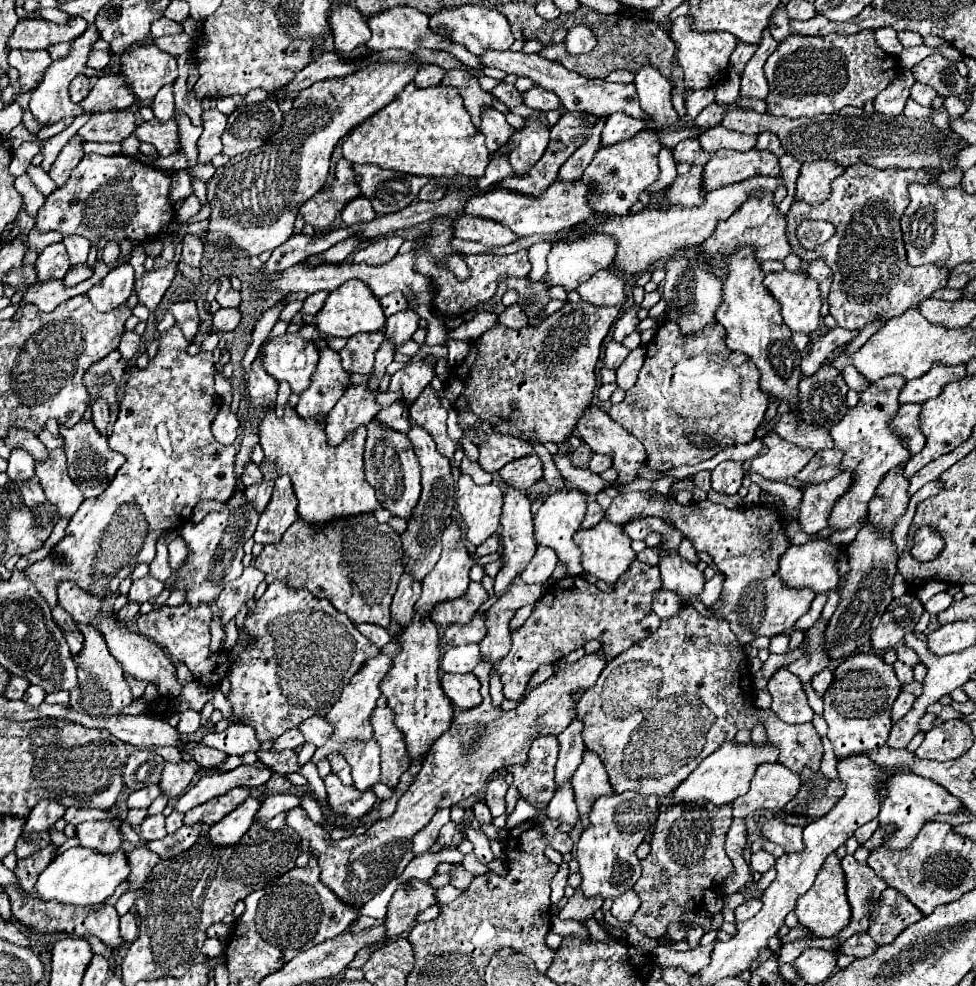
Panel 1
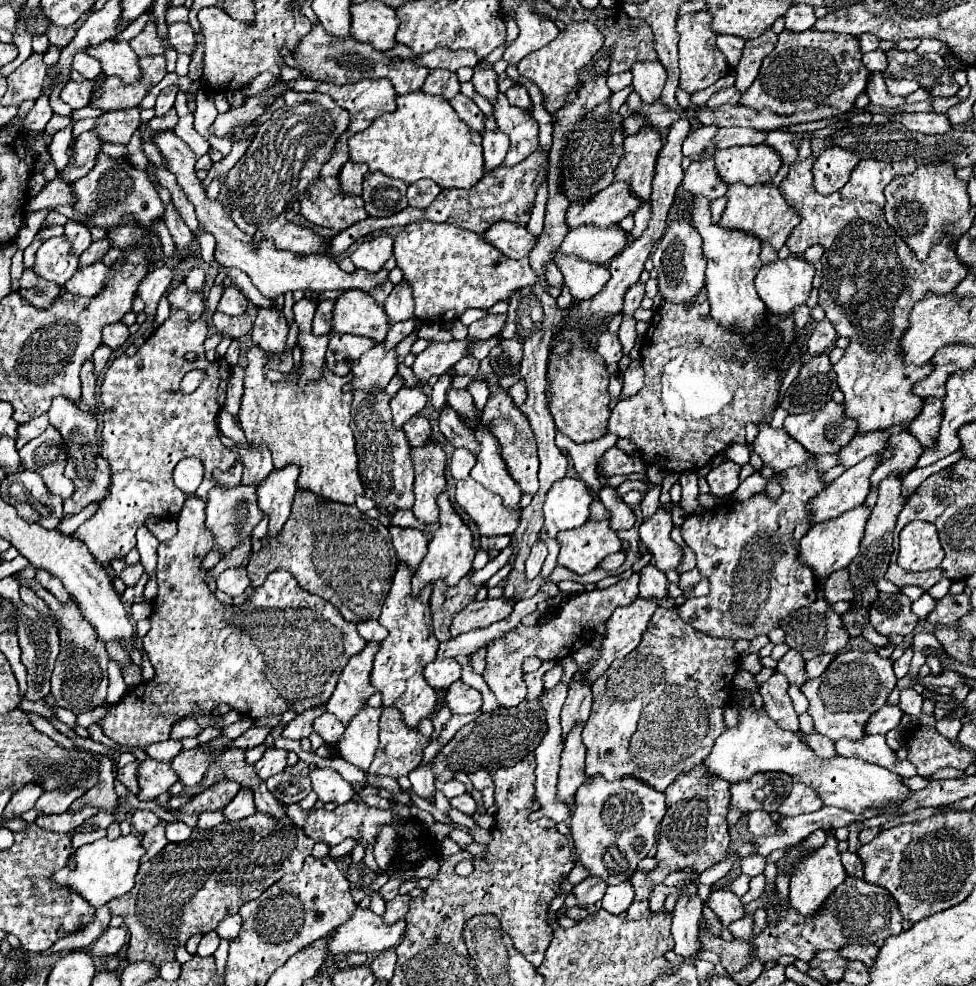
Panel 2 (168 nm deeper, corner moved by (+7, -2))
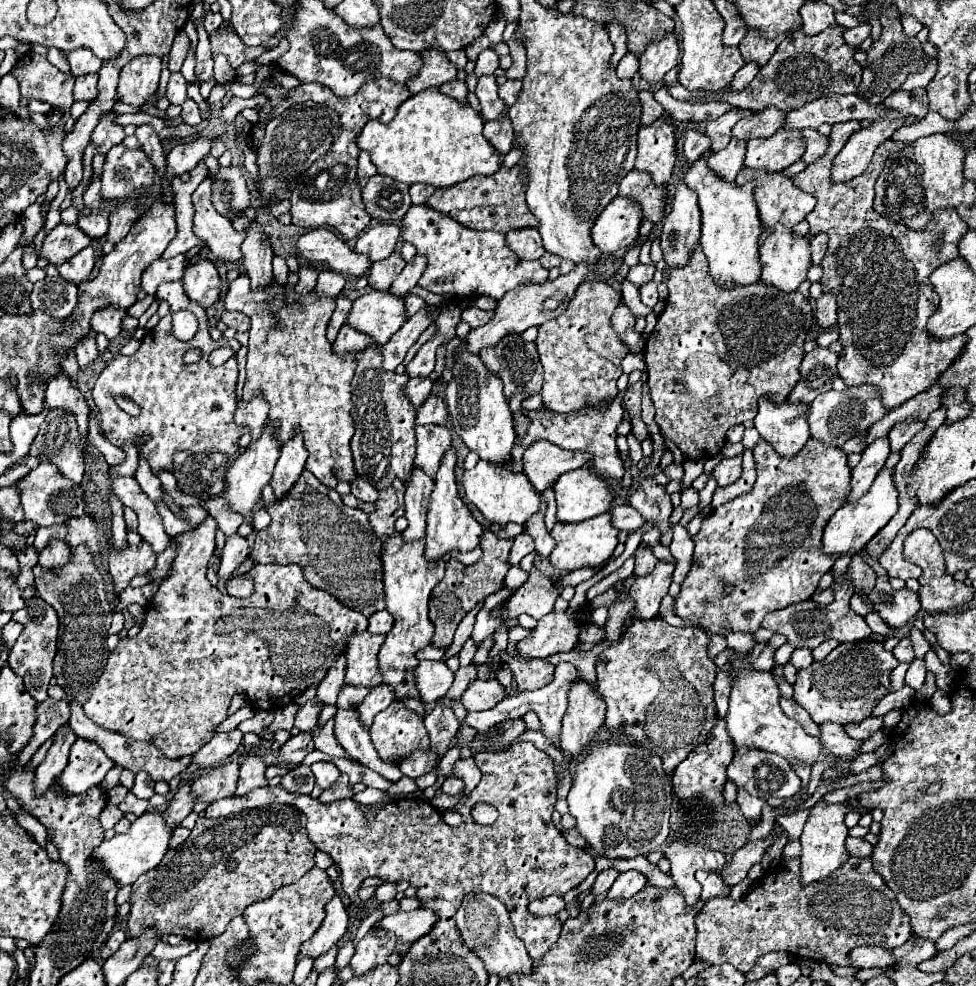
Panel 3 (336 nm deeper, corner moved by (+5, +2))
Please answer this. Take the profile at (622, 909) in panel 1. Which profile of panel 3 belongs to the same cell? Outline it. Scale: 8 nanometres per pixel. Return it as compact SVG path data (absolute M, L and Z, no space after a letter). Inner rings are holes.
M625 871L619 873L619 877L615 879L615 883L611 885L611 889L607 891L609 899L629 899L633 897L637 891L641 891L645 887L647 879L643 873L639 871Z

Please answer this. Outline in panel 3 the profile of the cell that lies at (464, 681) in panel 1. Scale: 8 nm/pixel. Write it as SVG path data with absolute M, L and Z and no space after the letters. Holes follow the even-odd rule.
M475 679L467 687L467 691L461 695L461 703L467 711L485 711L485 709L491 709L493 705L497 705L497 701L503 697L505 697L505 693L497 679L489 679L489 681Z

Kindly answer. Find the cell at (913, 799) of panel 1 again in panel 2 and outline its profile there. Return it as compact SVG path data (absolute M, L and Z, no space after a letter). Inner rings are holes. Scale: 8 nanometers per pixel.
M745 705L739 709L739 723L735 727L727 727L715 741L713 751L705 759L707 769L729 781L745 781L753 773L761 771L783 771L795 781L811 787L821 797L823 805L835 805L849 809L853 813L863 813L867 809L883 809L893 801L903 801L911 791L901 783L901 777L877 767L875 763L867 763L861 759L847 757L831 757L821 759L809 749L793 731L781 729L771 717L767 717L765 709L755 709L753 705Z

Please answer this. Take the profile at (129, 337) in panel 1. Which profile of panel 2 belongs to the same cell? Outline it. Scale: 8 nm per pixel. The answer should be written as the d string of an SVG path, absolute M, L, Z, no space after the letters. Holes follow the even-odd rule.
M113 323L113 325L105 325L103 329L103 345L117 349L121 347L129 337L129 329L123 323Z

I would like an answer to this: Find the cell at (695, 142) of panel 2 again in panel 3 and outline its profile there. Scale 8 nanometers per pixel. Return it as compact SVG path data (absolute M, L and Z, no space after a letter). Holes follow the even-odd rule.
M733 109L733 111L721 115L719 119L707 123L707 127L705 127L705 135L711 139L711 149L713 149L713 151L723 149L723 147L729 143L729 139L731 139L731 127L733 127L739 119L747 117L749 113L751 113L751 111Z

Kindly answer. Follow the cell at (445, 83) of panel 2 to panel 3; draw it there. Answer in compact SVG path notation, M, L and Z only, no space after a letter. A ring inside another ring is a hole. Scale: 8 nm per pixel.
M431 47L421 53L423 57L423 69L417 77L413 77L407 87L411 93L419 93L427 87L441 87L443 83L449 83L457 79L457 67L451 63L445 53L437 47Z

